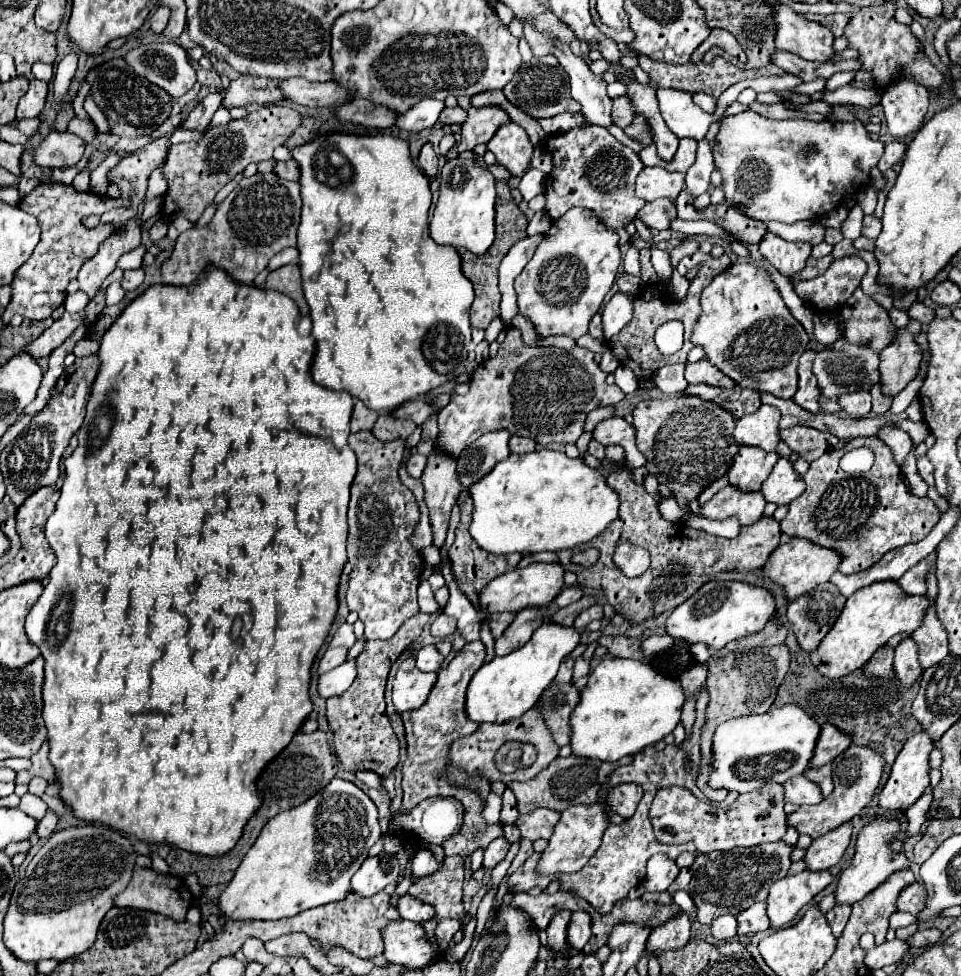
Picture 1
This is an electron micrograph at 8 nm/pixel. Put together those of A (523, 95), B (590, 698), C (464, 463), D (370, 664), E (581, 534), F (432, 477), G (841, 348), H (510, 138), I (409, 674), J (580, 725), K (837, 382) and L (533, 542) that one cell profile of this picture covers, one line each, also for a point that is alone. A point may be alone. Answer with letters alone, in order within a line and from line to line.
A
B J
C
D
E L
F
G K
H
I

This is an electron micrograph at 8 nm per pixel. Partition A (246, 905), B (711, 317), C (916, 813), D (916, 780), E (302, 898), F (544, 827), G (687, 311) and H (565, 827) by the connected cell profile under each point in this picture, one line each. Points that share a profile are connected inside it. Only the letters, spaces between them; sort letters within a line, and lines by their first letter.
A E
B
C
D
F
G
H

